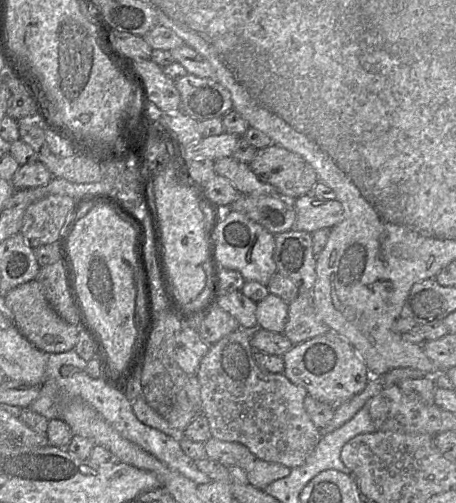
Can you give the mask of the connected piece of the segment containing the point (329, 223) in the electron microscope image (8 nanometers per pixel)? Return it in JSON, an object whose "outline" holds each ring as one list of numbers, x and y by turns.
{"outline":[[303,195,289,200,293,201,293,207,296,211,296,222,292,230,300,230,312,234,319,229,332,229,344,220,344,208,336,199,325,200,313,195]]}

